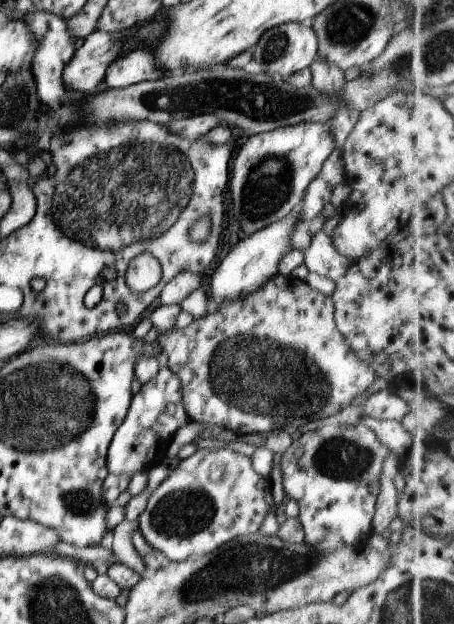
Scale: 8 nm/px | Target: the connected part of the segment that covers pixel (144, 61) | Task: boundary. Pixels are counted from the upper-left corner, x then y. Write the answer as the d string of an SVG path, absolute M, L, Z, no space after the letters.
M139 48L115 62L107 70L104 81L108 87L126 88L142 81L164 77L165 73L157 68L157 61L149 50Z

